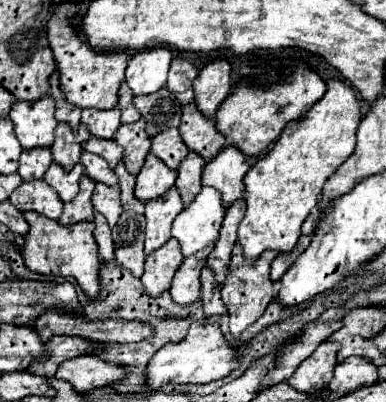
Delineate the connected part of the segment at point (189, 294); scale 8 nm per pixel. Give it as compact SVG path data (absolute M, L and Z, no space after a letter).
M199 251L199 255L191 255L191 257L183 259L183 263L179 265L179 269L173 277L171 289L169 289L175 303L191 305L199 299L199 295L201 295L199 275L201 275L201 269L205 267L205 259L207 259L205 251Z

